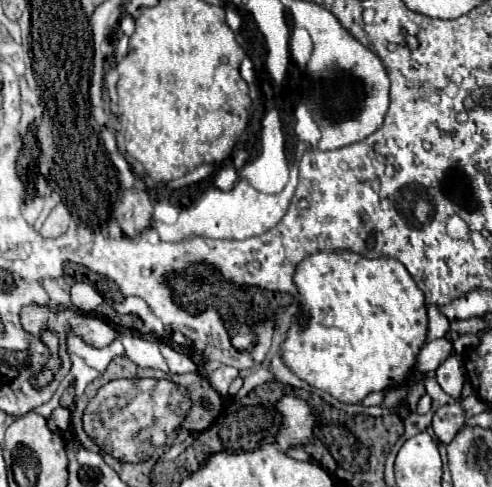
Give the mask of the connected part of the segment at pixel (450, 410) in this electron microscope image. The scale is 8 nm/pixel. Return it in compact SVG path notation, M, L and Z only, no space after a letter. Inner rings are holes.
M456 401L454 405L442 405L432 417L432 429L440 443L450 443L454 435L464 427L464 423L466 423L466 413L460 401Z

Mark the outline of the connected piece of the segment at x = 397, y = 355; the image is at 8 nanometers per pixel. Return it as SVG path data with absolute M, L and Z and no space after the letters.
M318 251L296 265L294 285L298 289L300 313L280 345L286 367L302 381L330 393L342 403L360 403L372 391L406 385L412 377L416 357L426 345L428 315L424 293L408 269L394 257L366 259L354 251Z

